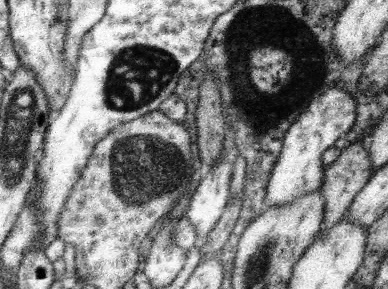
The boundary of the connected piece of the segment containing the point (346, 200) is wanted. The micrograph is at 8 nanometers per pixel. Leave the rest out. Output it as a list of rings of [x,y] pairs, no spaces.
[[[360,139],[355,144],[348,144],[345,149],[342,149],[336,161],[323,169],[323,185],[320,186],[320,190],[324,191],[321,194],[324,195],[326,208],[323,209],[324,217],[322,223],[320,223],[321,230],[323,230],[323,227],[336,225],[340,222],[346,211],[350,209],[354,198],[362,191],[362,188],[366,186],[372,176],[369,152],[364,149],[361,141]]]

